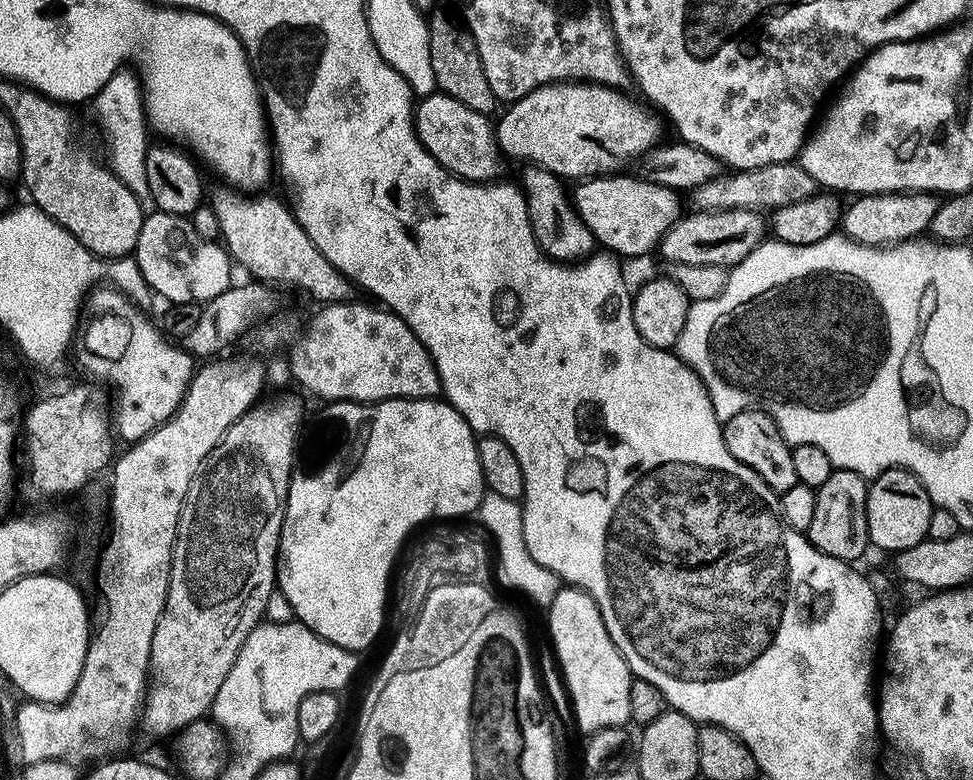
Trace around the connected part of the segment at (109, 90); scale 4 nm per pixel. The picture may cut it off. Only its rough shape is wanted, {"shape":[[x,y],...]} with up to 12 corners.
{"shape":[[121,68],[92,99],[107,163],[143,166],[143,85]]}

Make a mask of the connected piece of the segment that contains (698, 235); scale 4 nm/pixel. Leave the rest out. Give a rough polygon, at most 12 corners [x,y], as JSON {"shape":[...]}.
{"shape":[[755,208],[681,215],[669,265],[731,270],[766,239]]}

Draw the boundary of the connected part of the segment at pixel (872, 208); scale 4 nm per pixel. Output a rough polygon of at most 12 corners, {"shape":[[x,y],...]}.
{"shape":[[930,192],[861,195],[843,211],[849,240],[891,246],[927,233]]}

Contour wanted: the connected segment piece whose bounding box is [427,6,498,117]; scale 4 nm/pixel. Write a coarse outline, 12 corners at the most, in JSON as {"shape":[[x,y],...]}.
{"shape":[[427,17],[439,91],[491,117],[498,107],[463,19]]}

